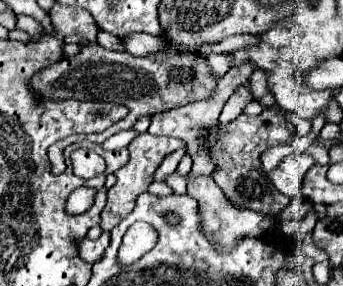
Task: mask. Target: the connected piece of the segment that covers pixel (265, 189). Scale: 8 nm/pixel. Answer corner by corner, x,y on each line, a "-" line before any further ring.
276,105
276,107
264,109
256,117
242,113
226,125
218,123
216,127
208,129
206,141
210,145
210,151
220,151
218,155
214,155
218,159
218,163
212,173
212,179
224,191
226,199
232,201
234,207
252,209
256,213
264,213
266,217
274,217
288,205
286,195
282,195
280,191
274,189
270,179
262,173
262,163
260,163
260,155
266,149
274,147
274,145
290,143
292,137
296,135
296,127
288,119
288,115
290,113
286,109
280,109

